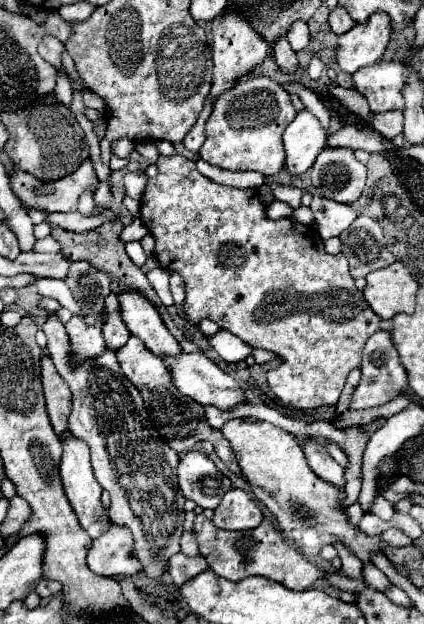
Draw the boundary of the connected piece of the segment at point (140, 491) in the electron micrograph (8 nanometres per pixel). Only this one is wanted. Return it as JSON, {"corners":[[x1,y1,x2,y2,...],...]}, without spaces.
{"corners":[[48,314,42,330,48,336,46,348,56,370,72,392,70,432,90,444,94,476,110,492,110,520,132,530,134,552,142,560,144,572,150,578,160,578,166,572,168,558,180,552,184,524,184,496,176,480,180,458,154,430,138,390,126,380,114,352,106,350,96,360,74,360,58,314]]}

